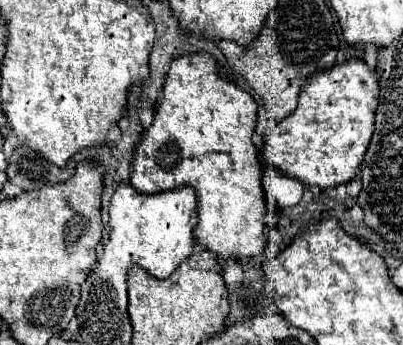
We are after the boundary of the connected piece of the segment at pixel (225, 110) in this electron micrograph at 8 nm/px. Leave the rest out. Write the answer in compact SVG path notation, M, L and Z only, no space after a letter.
M206 53L182 55L170 63L162 103L154 115L154 123L138 145L130 185L144 195L156 195L170 189L192 187L198 197L198 225L194 239L200 247L208 249L220 265L234 259L248 259L262 253L266 245L266 195L262 189L262 169L256 161L256 147L252 135L256 129L256 103L252 95L232 81L218 75L218 63Z

